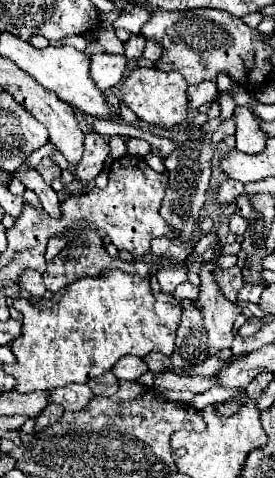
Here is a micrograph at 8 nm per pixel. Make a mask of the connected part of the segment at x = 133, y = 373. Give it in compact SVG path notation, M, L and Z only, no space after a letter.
M125 356L111 368L111 372L115 374L117 380L137 380L141 374L147 372L147 364L143 358Z

